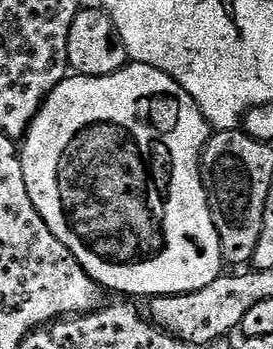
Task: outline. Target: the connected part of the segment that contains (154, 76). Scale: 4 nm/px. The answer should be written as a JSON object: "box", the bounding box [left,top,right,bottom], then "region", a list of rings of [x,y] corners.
{"box":[21,63,225,299],"region":[[[131,63],[126,69],[108,77],[69,75],[47,96],[26,137],[22,138],[21,160],[25,171],[25,187],[29,191],[29,199],[33,199],[33,207],[37,207],[49,231],[53,231],[53,235],[57,235],[57,239],[61,239],[61,243],[69,247],[77,263],[81,263],[84,271],[104,290],[112,289],[115,295],[126,295],[131,299],[172,297],[178,293],[201,291],[201,287],[220,277],[225,269],[221,243],[207,196],[205,177],[201,172],[203,148],[207,146],[212,132],[211,124],[205,119],[189,91],[185,91],[185,87],[181,87],[169,75],[165,75],[165,71],[157,71],[157,67]]]}

